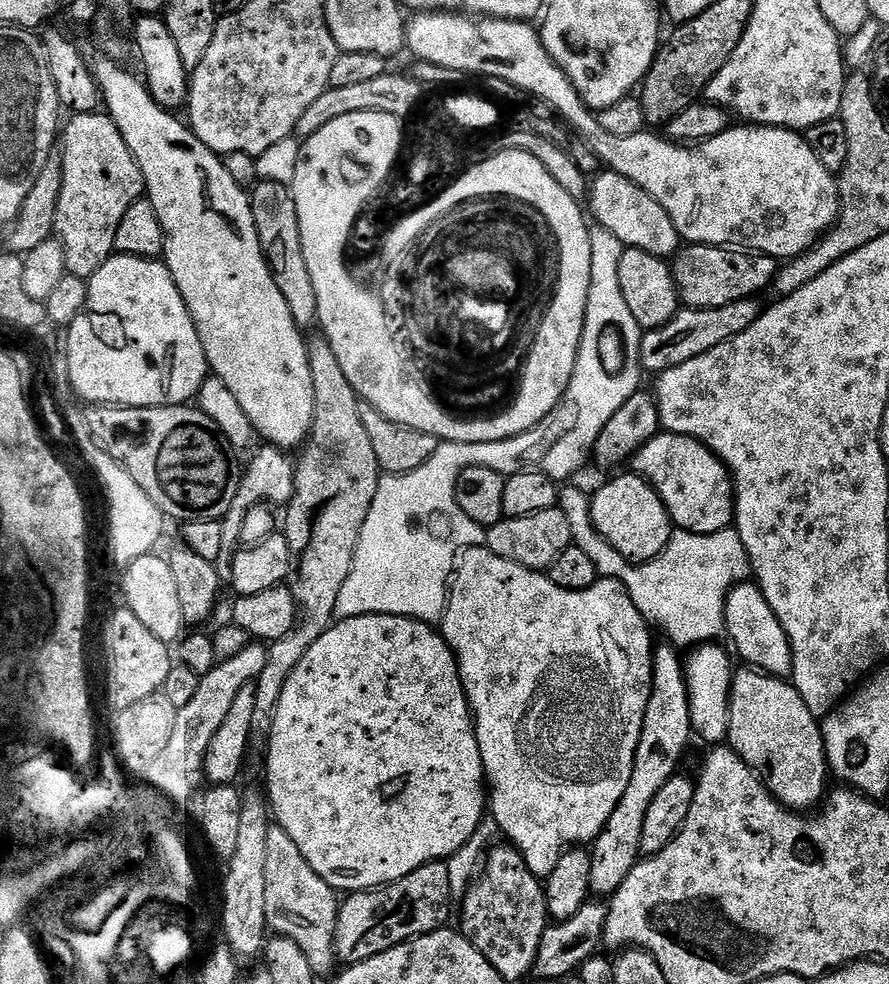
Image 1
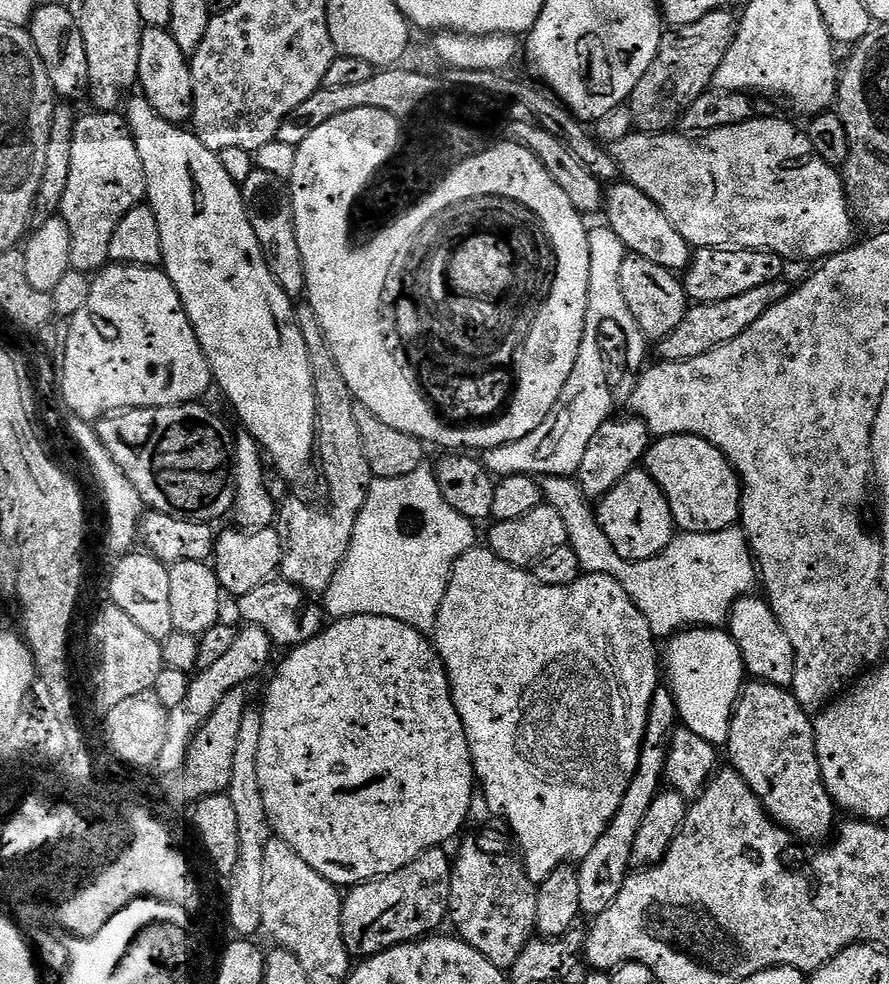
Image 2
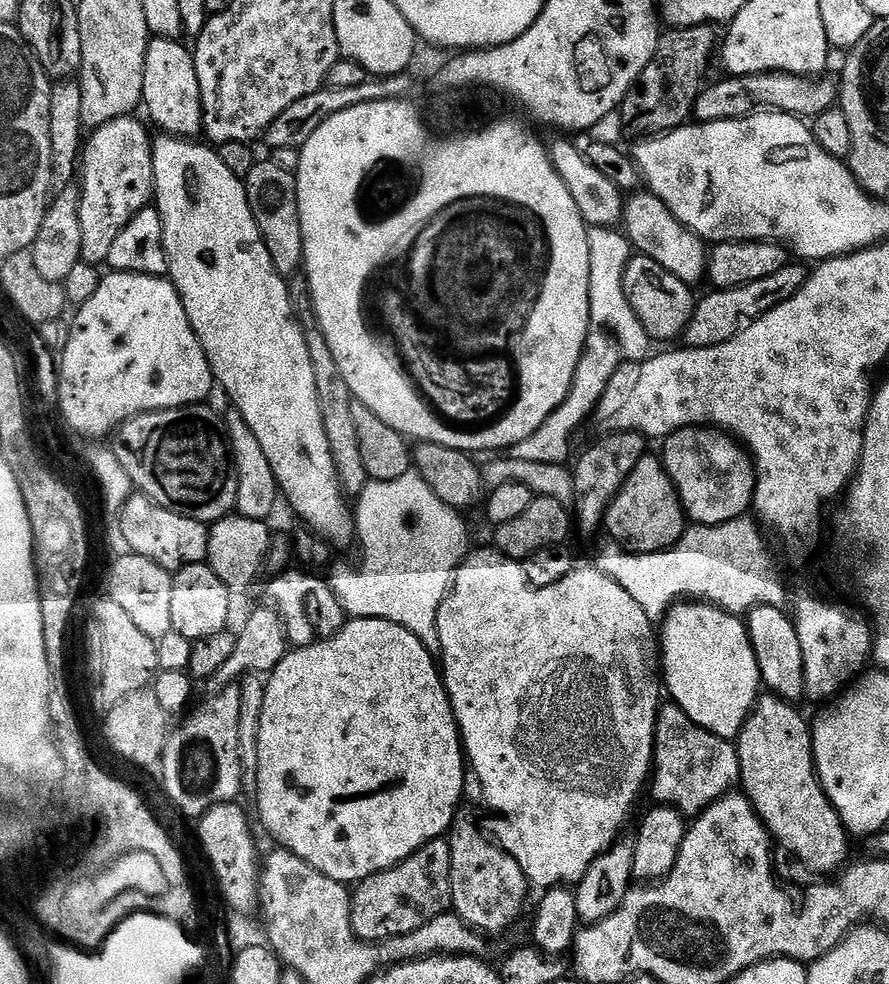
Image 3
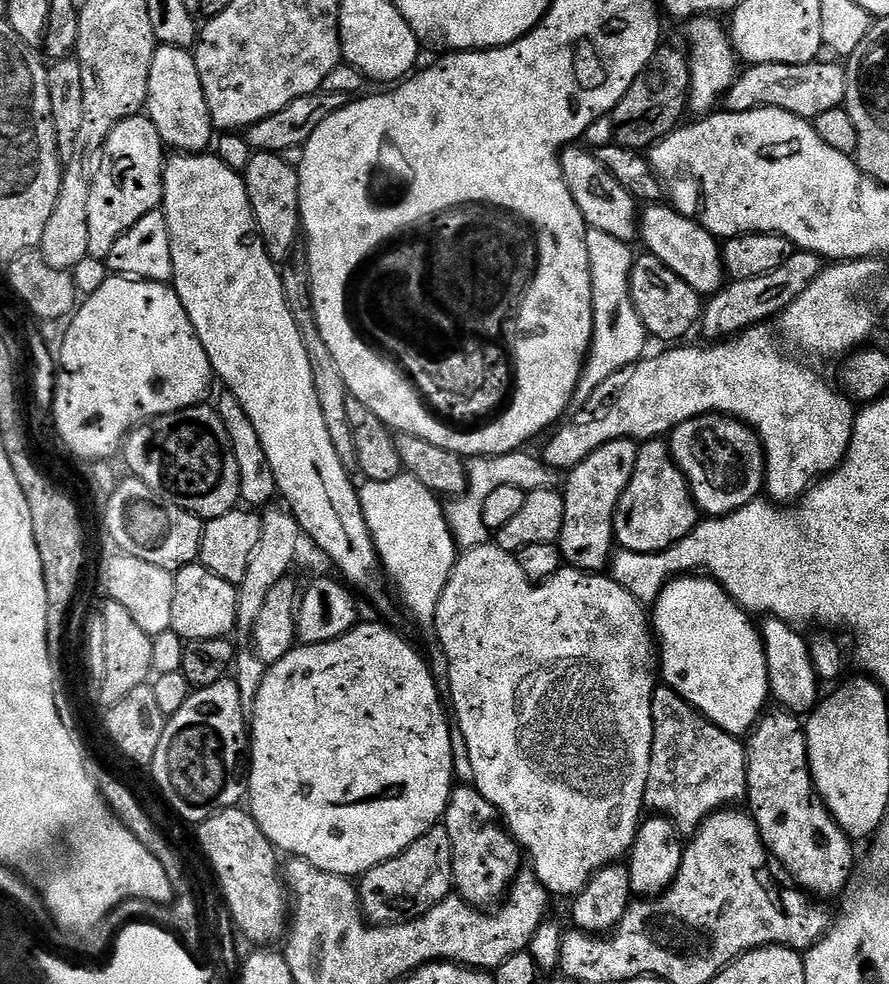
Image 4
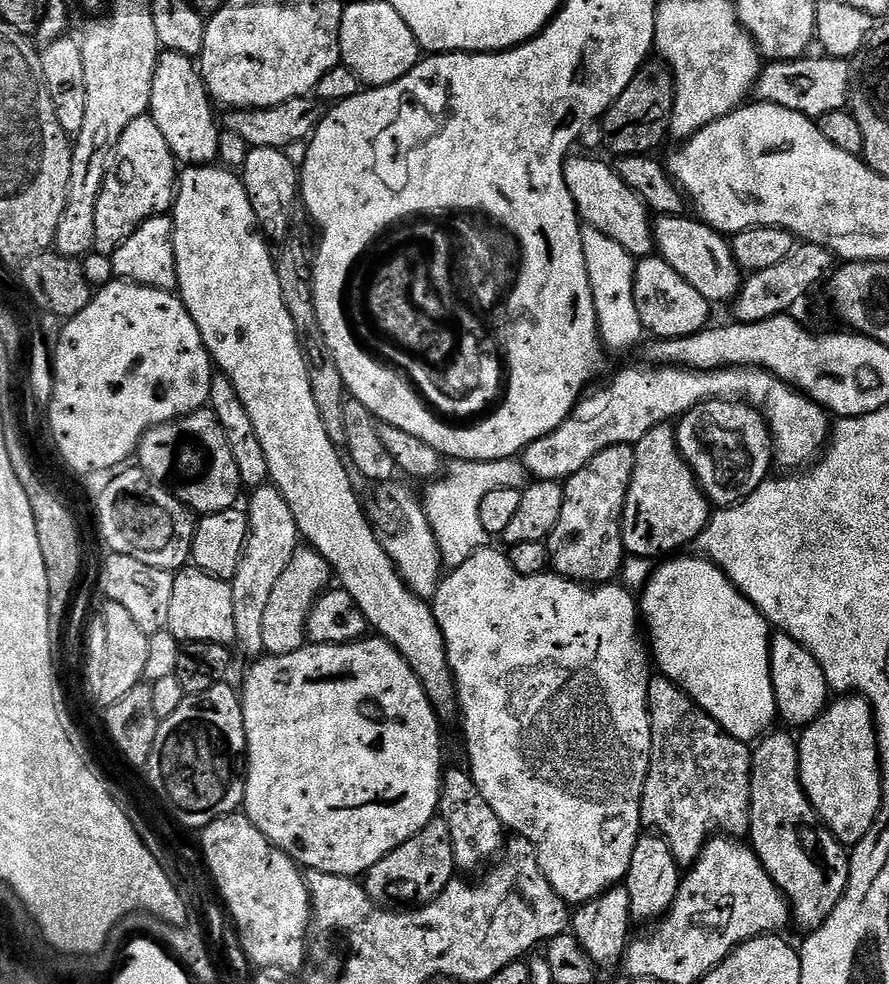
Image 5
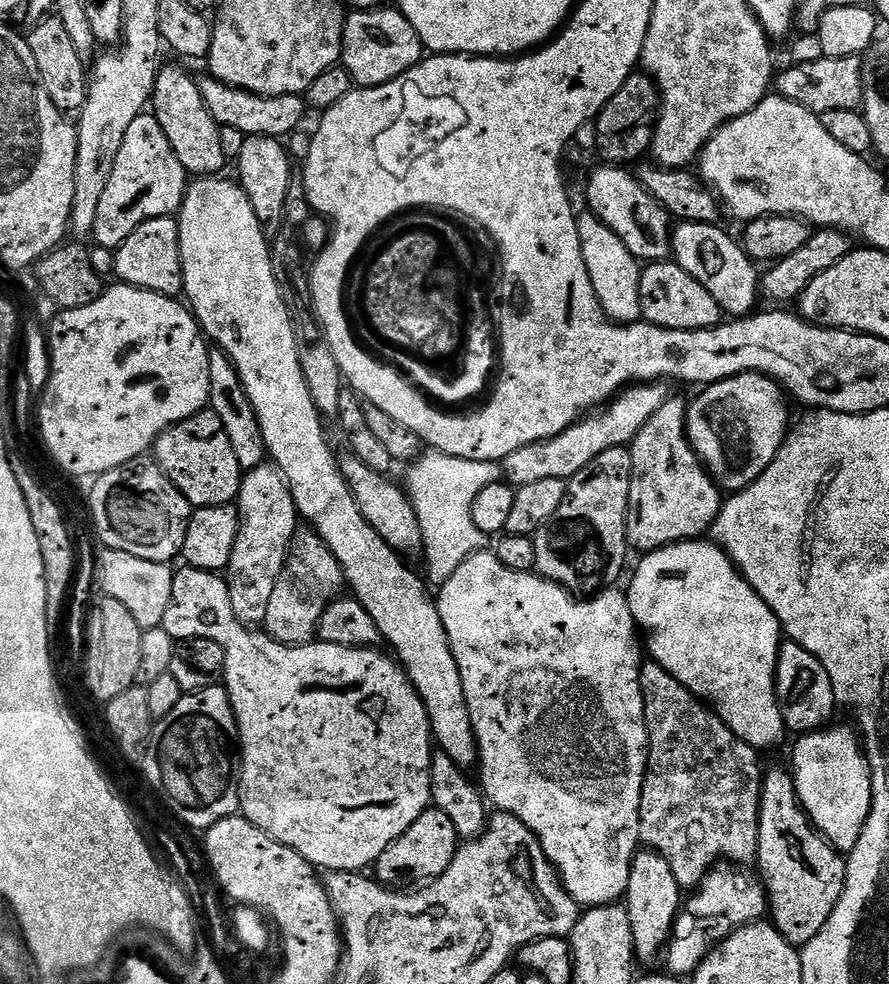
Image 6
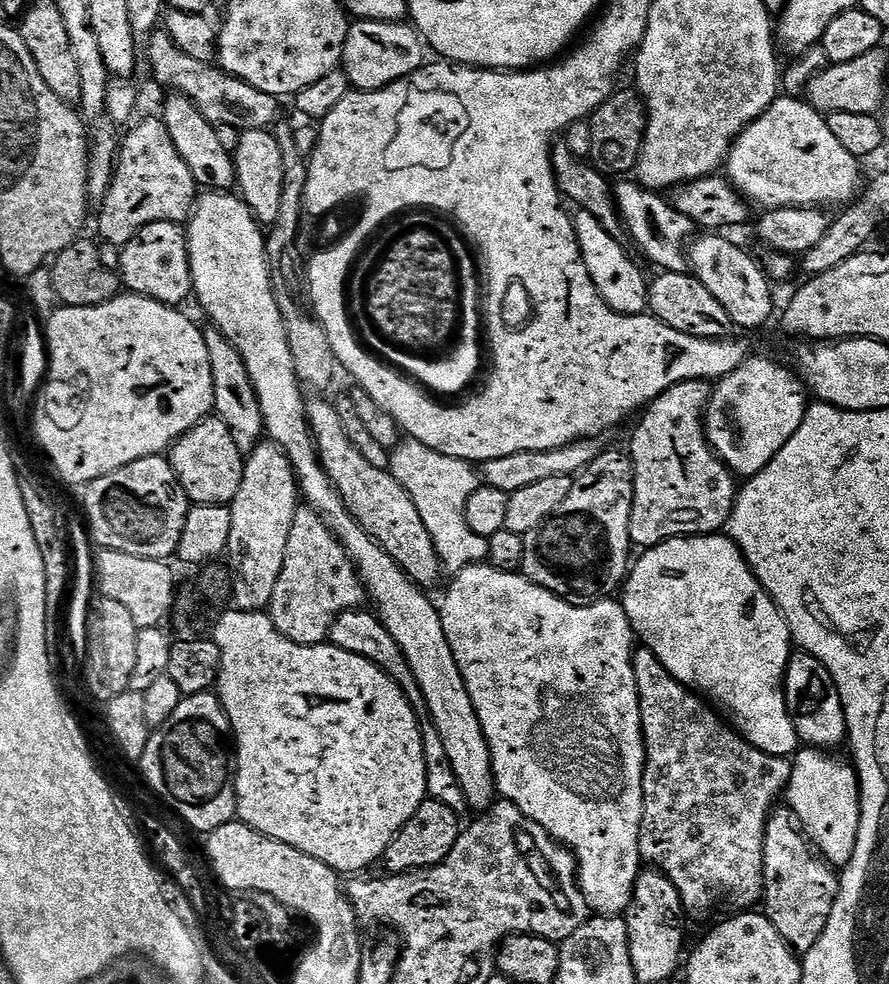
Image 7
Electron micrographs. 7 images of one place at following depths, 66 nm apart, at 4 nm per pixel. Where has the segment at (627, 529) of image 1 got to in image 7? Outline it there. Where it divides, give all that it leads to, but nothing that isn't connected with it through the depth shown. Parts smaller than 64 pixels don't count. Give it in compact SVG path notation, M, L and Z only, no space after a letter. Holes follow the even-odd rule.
M687 380L667 388L659 398L643 409L644 417L632 436L630 455L634 465L636 493L632 499L630 534L633 545L647 550L664 540L679 536L716 534L727 525L738 495L738 480L731 468L712 451L704 431L704 414L710 388L705 381Z

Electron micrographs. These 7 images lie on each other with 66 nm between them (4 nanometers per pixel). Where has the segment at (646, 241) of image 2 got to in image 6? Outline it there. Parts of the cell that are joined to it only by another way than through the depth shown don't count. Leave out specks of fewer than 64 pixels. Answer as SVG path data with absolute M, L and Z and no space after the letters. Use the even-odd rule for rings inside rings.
M680 222L672 234L674 263L690 278L702 282L710 290L710 298L718 302L721 313L732 318L749 315L757 307L756 298L761 295L761 277L756 274L757 265L732 236L727 236L716 224L690 224Z

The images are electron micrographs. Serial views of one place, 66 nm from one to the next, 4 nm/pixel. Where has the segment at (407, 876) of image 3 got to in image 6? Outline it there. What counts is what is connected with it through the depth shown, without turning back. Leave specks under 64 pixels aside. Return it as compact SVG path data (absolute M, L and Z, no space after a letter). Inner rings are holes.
M429 806L425 812L418 814L418 822L414 822L414 826L410 826L410 830L402 833L397 840L390 842L390 846L386 846L386 850L376 859L375 879L385 888L393 890L408 890L413 886L427 885L446 874L461 843L458 830L454 830L454 822L450 822L450 814L435 806Z

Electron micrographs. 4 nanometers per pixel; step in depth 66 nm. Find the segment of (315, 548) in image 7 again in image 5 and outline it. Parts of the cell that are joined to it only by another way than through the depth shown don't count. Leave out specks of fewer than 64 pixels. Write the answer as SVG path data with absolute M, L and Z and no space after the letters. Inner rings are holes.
M297 547L294 558L290 558L290 566L282 570L282 578L278 578L273 592L270 593L270 602L266 606L266 615L262 621L262 642L265 653L285 656L305 647L308 615L315 606L316 599L324 595L329 587L328 579L331 581L333 576L332 569L313 548Z

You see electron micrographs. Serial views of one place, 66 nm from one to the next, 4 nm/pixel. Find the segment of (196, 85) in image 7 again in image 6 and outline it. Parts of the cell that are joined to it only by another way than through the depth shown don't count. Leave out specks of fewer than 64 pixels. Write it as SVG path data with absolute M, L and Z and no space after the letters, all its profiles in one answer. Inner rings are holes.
M211 78L199 81L200 93L206 102L206 110L221 128L231 126L233 130L242 130L245 138L250 136L265 136L280 140L288 136L304 120L306 100L299 96L259 96L241 88L231 88L220 80Z

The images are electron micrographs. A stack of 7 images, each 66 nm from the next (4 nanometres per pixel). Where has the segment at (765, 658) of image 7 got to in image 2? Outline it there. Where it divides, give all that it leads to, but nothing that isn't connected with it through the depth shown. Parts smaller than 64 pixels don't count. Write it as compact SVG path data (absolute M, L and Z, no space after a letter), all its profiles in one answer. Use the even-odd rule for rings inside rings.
M692 626L676 633L667 644L666 680L676 700L679 723L706 742L727 745L732 713L746 687L746 667L735 637L720 626Z

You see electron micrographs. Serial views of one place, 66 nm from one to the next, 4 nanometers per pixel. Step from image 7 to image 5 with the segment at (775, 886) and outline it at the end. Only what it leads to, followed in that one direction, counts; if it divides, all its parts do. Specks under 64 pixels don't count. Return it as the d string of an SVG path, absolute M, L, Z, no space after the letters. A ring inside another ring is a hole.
M769 731L752 748L750 826L746 836L787 900L794 924L807 934L817 932L834 914L834 906L838 906L848 885L850 852L825 826L802 786L797 737L791 731L776 731Z

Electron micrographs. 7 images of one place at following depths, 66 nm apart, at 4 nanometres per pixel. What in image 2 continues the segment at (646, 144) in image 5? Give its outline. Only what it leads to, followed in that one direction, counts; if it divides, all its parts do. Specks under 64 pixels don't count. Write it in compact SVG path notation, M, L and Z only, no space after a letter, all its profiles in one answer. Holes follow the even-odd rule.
M716 8L706 14L706 18L690 22L690 26L665 31L660 39L658 54L654 62L650 62L650 70L638 78L638 86L634 86L632 95L626 101L632 111L635 131L664 134L679 125L686 106L712 88L714 74L718 66L722 66L722 58L726 58L726 50L730 50L736 37L737 23L735 11Z

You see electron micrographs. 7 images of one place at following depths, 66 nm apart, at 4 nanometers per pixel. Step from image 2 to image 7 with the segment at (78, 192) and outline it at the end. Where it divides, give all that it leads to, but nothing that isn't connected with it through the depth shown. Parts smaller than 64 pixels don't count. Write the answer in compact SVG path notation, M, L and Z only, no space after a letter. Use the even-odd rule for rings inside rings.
M156 115L141 124L135 124L127 129L128 137L123 137L110 190L98 204L99 239L119 246L128 244L130 238L138 234L138 230L154 222L183 225L192 219L192 209L198 199L198 185L194 174L190 174L190 166L182 162L182 154L178 154L174 138L170 138L170 130L166 130L163 119Z

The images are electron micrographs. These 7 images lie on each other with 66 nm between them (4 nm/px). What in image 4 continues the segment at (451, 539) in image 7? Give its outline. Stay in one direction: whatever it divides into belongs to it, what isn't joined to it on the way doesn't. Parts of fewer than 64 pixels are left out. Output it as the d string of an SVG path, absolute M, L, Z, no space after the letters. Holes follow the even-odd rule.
M528 451L507 452L501 456L478 456L467 461L468 489L461 496L455 497L446 508L448 525L452 531L452 537L456 539L457 549L476 548L482 542L482 536L480 536L482 502L486 502L486 498L493 490L498 490L498 486L518 486L525 490L557 487L557 469L545 464L539 455L534 456Z

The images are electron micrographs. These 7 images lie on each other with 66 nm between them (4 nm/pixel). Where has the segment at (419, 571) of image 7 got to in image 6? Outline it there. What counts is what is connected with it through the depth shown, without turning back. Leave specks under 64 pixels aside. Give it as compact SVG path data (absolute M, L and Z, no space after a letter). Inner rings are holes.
M351 454L341 455L340 473L346 478L354 498L358 502L358 510L362 510L362 518L374 526L374 530L385 540L395 552L409 554L419 553L424 543L424 535L418 526L418 518L412 509L412 503L408 501L407 491L388 481L389 477L382 472L370 470L366 462Z

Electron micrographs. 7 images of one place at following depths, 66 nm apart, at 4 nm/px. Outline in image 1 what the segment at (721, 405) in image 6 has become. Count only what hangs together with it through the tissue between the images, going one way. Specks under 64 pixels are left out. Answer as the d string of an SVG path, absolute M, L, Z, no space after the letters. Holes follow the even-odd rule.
M661 431L630 461L637 476L644 477L662 498L673 525L690 534L714 534L723 528L733 527L736 515L736 494L732 475L727 466L706 447L689 436Z

